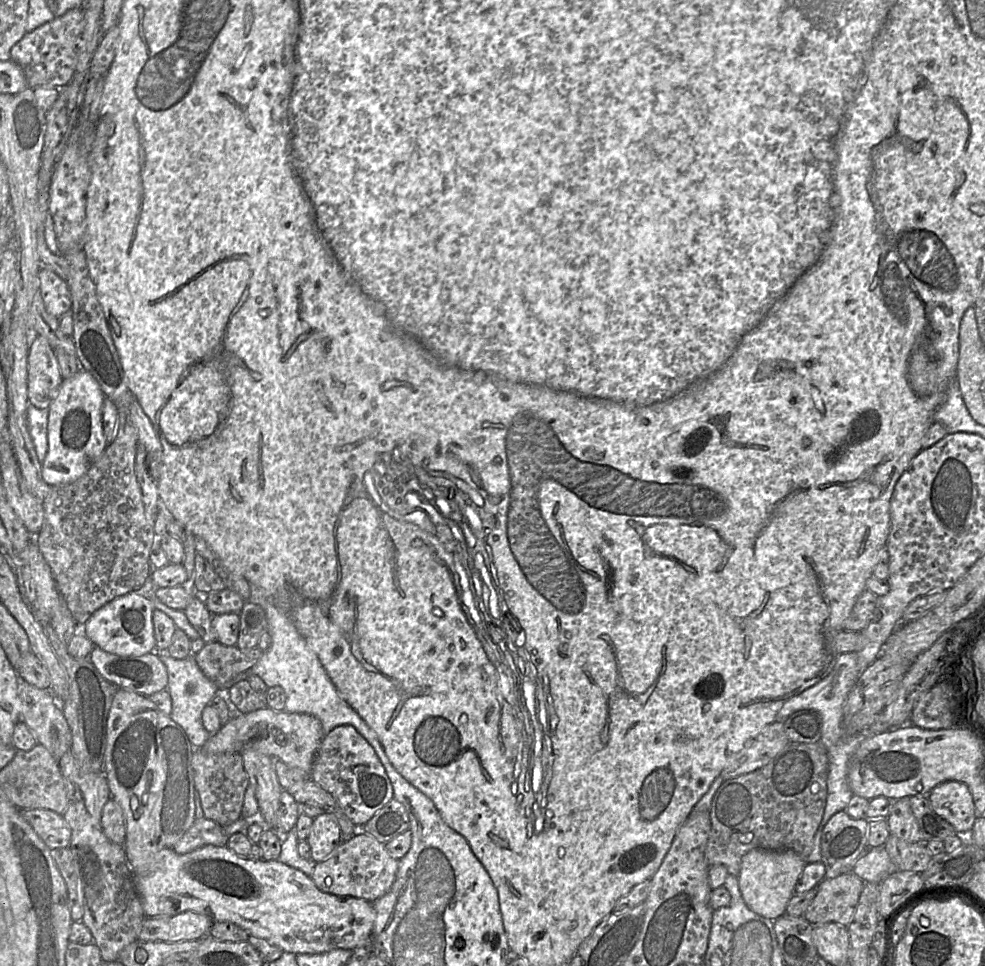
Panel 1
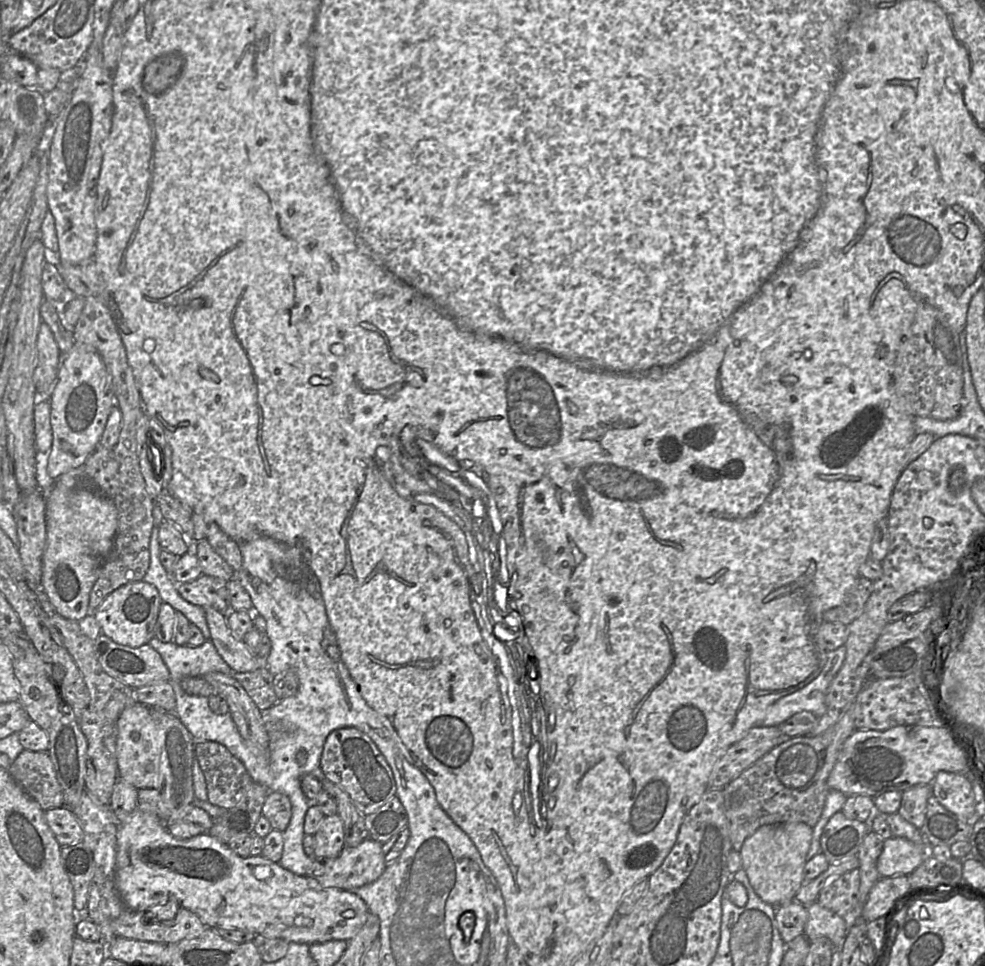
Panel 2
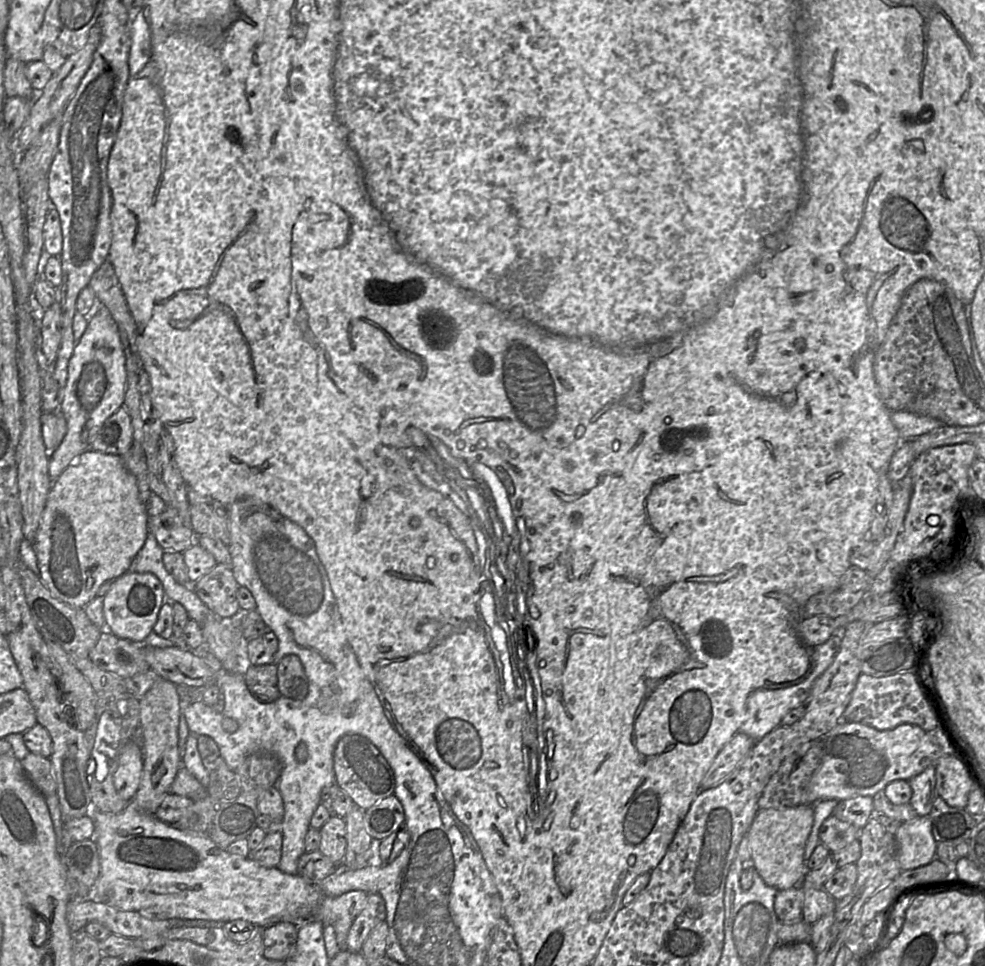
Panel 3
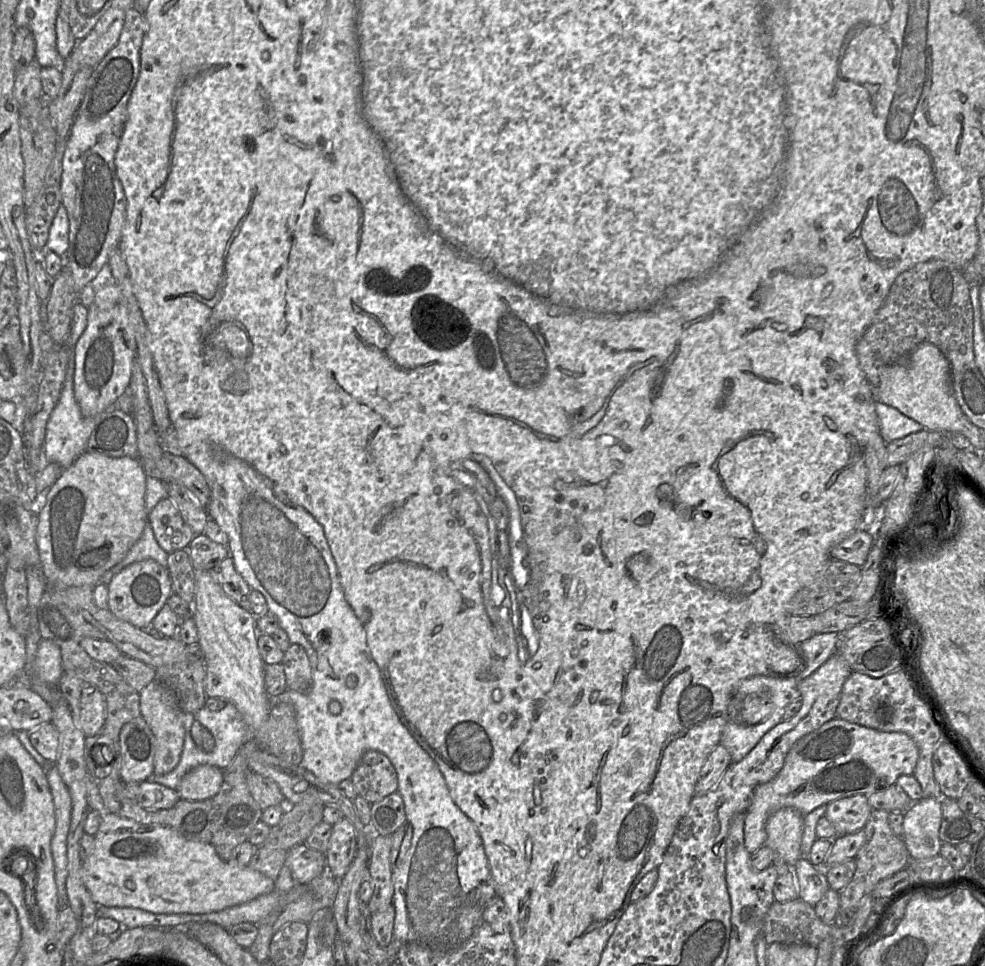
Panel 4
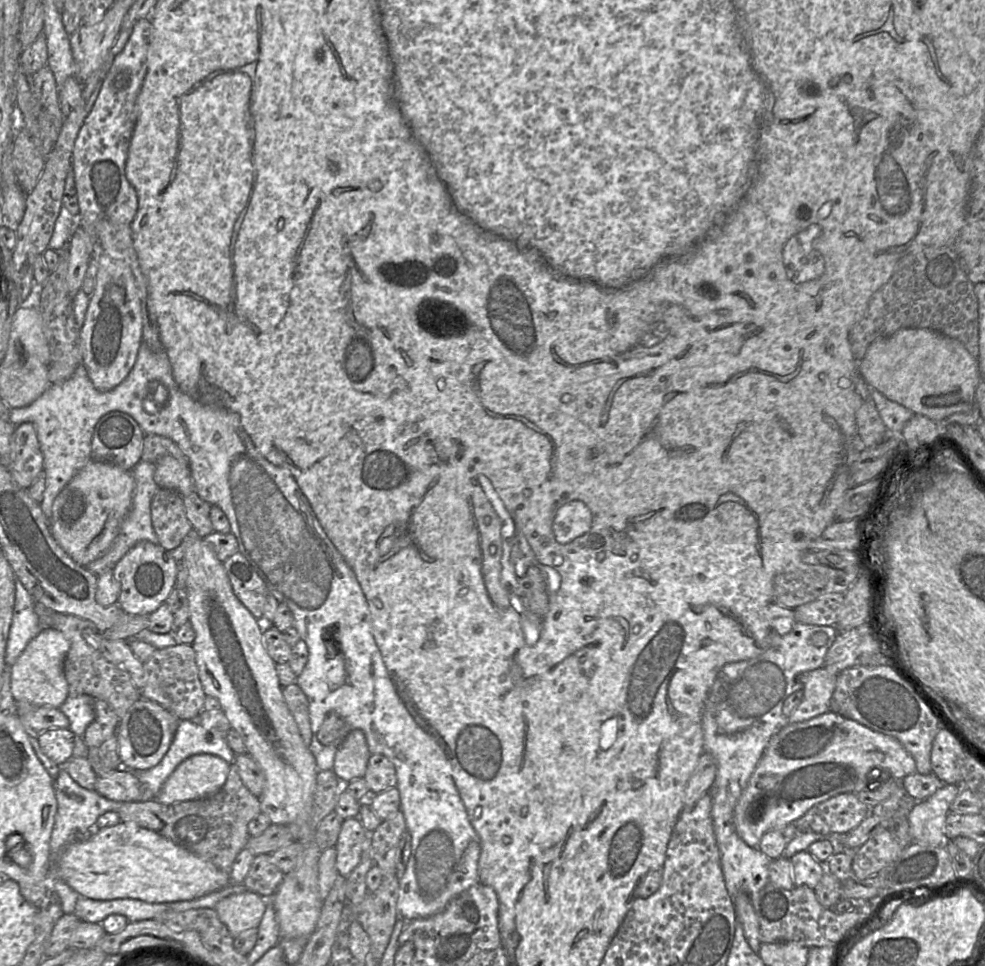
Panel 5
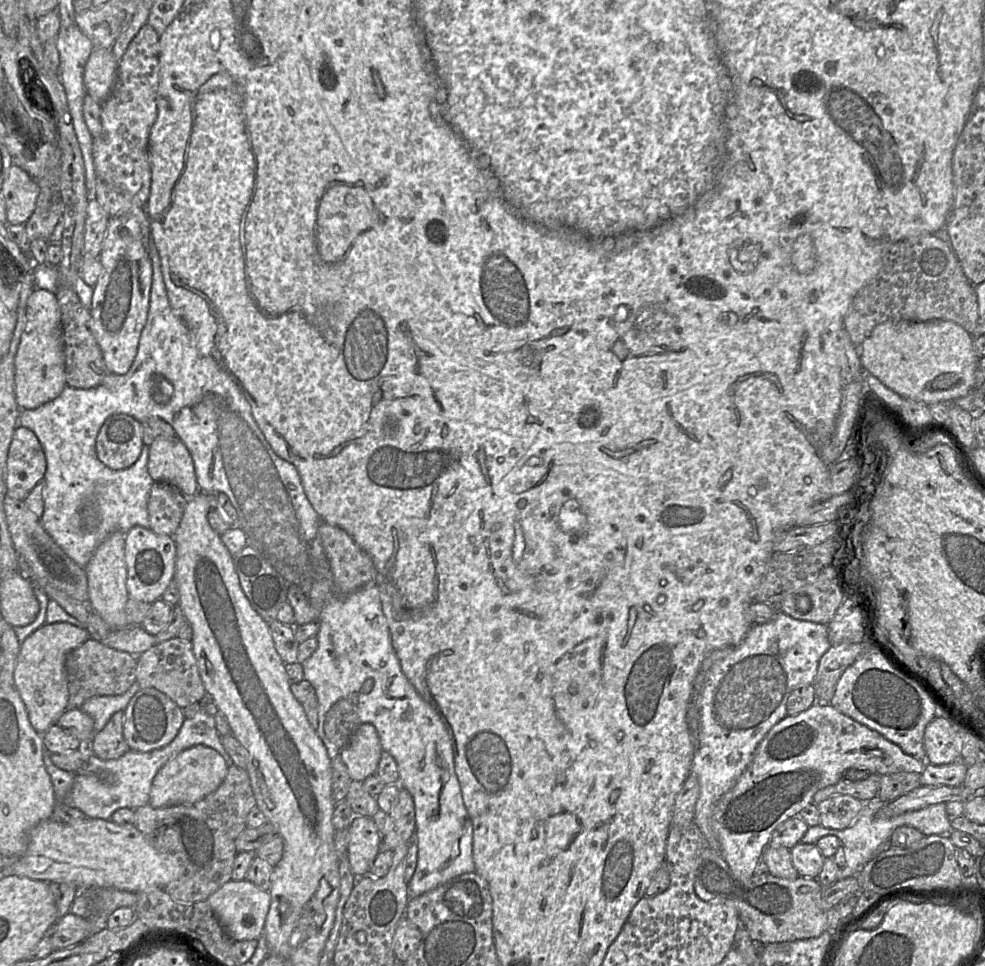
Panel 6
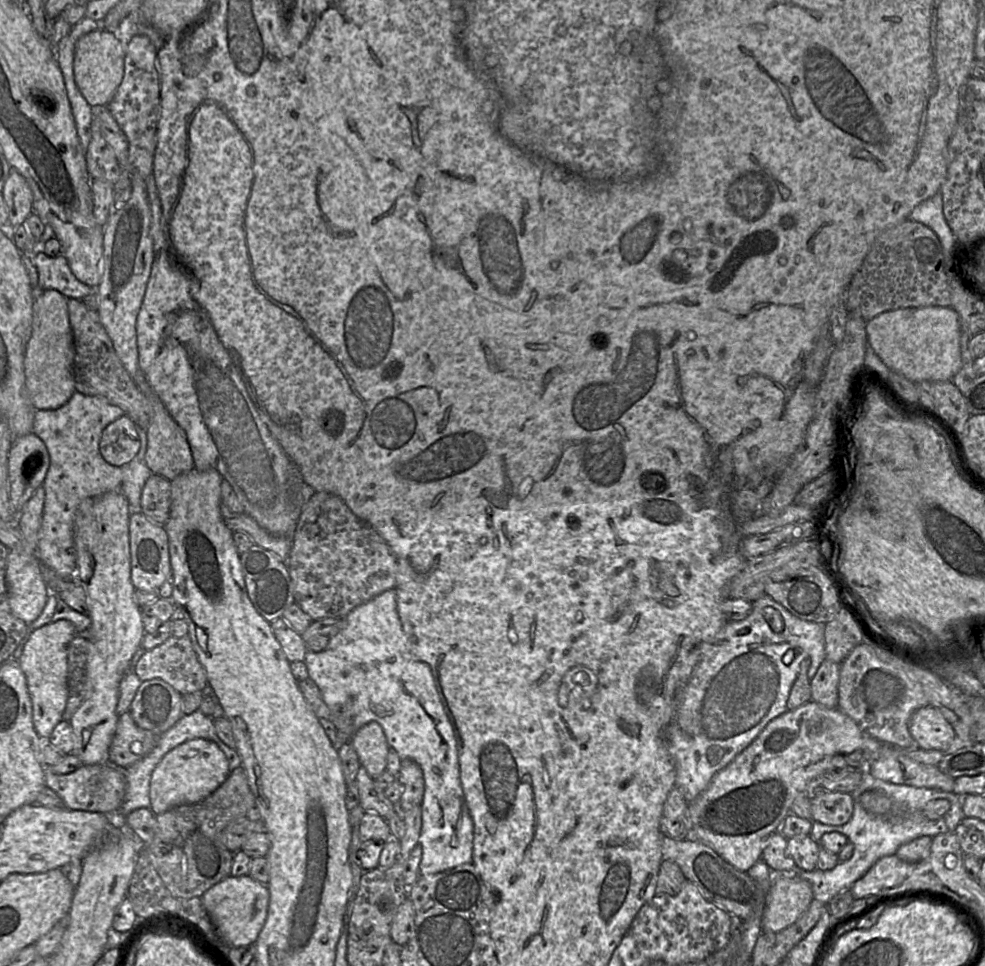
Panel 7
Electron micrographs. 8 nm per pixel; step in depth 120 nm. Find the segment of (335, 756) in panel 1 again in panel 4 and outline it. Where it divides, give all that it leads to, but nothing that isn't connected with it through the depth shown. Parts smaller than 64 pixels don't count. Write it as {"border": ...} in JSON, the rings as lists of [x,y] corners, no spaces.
{"border":[[[367,751],[360,759],[350,780],[357,794],[370,804],[397,792],[398,779],[388,757],[378,751]]]}

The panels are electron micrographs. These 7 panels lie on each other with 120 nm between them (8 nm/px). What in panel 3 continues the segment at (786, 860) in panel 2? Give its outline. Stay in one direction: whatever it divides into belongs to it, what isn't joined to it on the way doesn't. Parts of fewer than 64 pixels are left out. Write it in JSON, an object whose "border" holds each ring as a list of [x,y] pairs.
{"border":[[[813,805],[758,810],[746,833],[750,864],[763,881],[777,890],[800,887],[806,874],[805,845],[814,821]]]}

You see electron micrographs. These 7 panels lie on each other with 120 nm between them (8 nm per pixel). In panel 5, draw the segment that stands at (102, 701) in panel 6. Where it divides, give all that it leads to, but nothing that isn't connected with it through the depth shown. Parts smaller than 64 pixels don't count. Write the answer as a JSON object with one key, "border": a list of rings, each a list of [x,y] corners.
{"border":[[[89,695],[68,696],[59,707],[69,720],[69,727],[76,736],[83,737],[86,728],[94,721],[94,698]]]}

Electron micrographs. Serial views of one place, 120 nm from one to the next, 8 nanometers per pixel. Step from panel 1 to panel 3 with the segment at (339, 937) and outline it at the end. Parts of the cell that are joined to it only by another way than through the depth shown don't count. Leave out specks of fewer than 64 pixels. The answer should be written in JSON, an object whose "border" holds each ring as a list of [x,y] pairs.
{"border":[[[163,678],[153,684],[139,703],[139,734],[135,739],[141,743],[144,767],[138,791],[120,813],[104,813],[92,806],[86,814],[95,825],[94,840],[100,858],[100,874],[91,890],[91,900],[156,919],[206,920],[217,923],[245,920],[256,927],[267,927],[283,921],[300,925],[308,920],[319,920],[324,925],[333,926],[341,918],[348,918],[353,922],[366,906],[366,892],[352,890],[336,897],[324,896],[318,883],[310,883],[300,875],[286,874],[278,867],[263,867],[251,856],[231,855],[208,837],[176,829],[156,817],[156,812],[166,794],[170,793],[170,787],[181,766],[178,729],[185,705],[180,701],[176,684]]]}

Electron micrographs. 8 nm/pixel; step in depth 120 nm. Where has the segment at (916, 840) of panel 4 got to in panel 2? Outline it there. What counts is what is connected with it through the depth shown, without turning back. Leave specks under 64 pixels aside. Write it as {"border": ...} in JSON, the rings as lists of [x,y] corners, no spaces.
{"border":[[[901,837],[884,840],[877,860],[880,877],[911,874],[927,857],[928,844],[915,844]]]}

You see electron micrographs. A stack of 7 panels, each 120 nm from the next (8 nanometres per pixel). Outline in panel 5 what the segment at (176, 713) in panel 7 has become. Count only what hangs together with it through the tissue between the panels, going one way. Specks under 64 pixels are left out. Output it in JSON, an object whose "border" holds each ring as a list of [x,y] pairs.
{"border":[[[141,696],[128,709],[118,726],[118,753],[122,766],[129,771],[138,772],[158,765],[171,746],[179,721],[157,702]]]}

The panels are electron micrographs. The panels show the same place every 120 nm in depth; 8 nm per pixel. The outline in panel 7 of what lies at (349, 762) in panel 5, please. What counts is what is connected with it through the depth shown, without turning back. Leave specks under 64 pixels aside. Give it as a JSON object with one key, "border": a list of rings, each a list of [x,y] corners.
{"border":[[[370,722],[364,725],[346,743],[352,745],[358,755],[360,765],[373,779],[386,770],[390,747],[378,723]]]}

